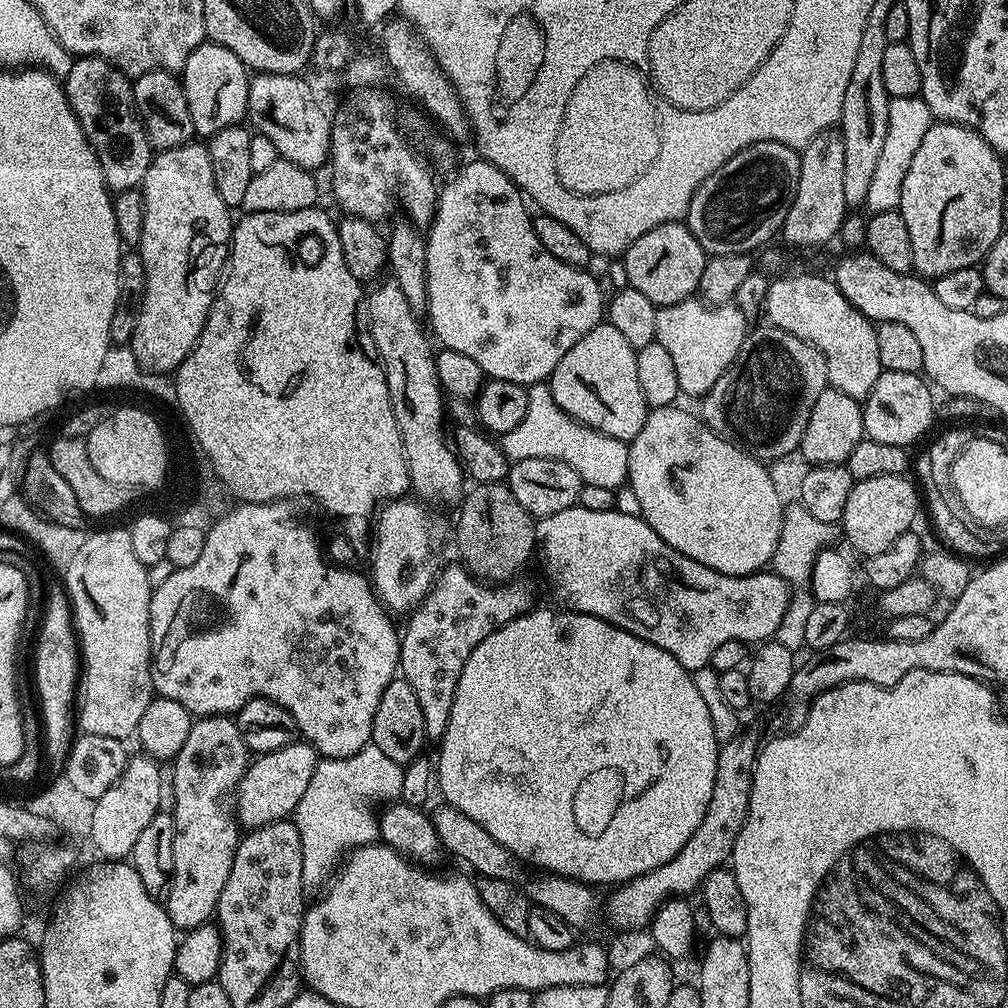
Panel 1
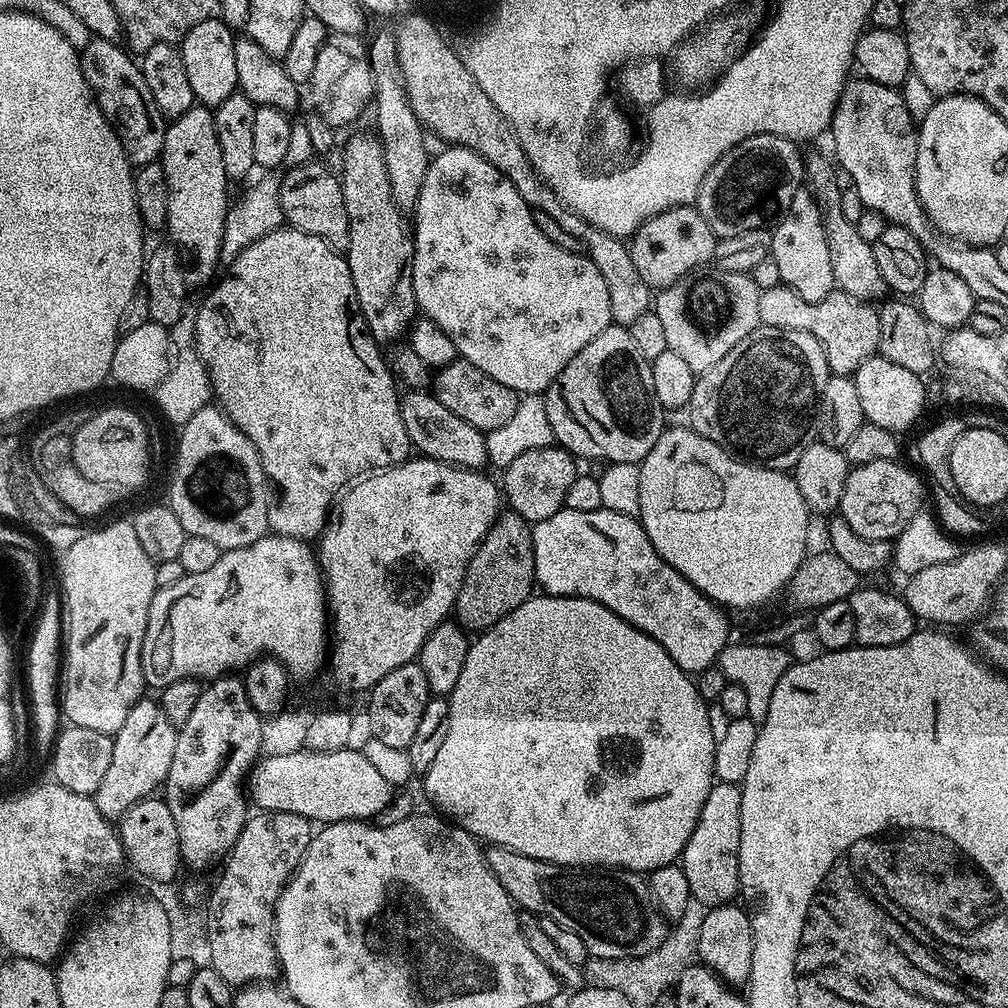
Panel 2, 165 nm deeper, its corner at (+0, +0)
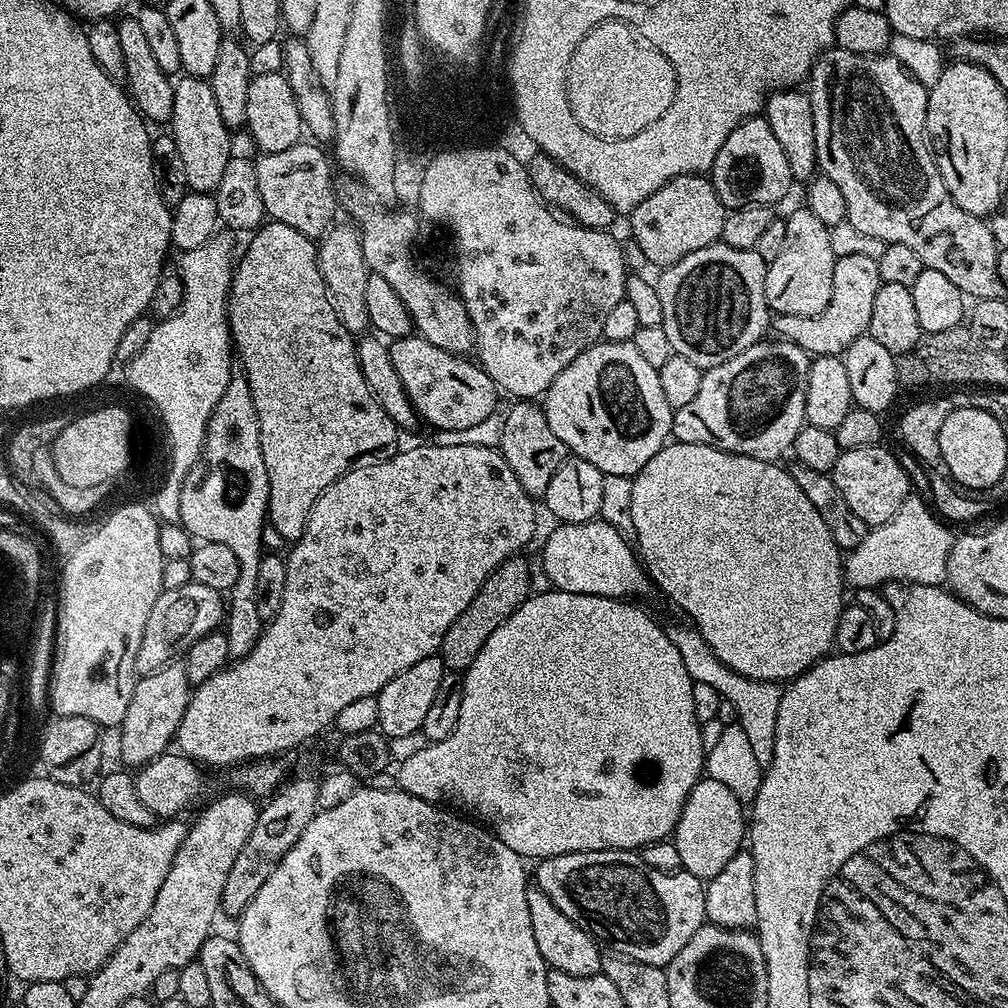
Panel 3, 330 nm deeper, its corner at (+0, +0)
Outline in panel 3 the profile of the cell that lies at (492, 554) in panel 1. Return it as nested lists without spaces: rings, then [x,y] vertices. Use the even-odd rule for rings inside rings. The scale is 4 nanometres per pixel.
[[[517,554],[499,564],[488,575],[486,582],[482,582],[470,606],[466,606],[466,610],[458,614],[450,630],[446,630],[438,655],[447,671],[463,673],[464,669],[470,666],[470,662],[478,658],[478,650],[486,646],[486,638],[490,638],[490,634],[494,634],[494,630],[498,630],[498,626],[502,626],[502,622],[506,622],[506,618],[510,618],[510,614],[514,614],[514,610],[518,610],[518,606],[528,600],[532,592],[532,570],[529,561],[524,561],[524,558],[523,555]]]

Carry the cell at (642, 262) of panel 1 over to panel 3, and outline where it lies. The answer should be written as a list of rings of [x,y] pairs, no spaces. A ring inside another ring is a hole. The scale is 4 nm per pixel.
[[[707,175],[679,176],[666,186],[654,190],[646,202],[633,208],[631,239],[657,266],[667,266],[686,258],[686,254],[694,254],[694,250],[702,250],[702,246],[710,246],[720,240],[726,209],[714,190],[711,179]]]

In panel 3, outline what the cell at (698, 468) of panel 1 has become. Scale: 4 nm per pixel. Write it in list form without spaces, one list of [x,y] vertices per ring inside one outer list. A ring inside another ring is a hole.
[[[669,442],[658,450],[658,454],[654,454],[654,458],[650,458],[650,462],[646,462],[646,466],[642,466],[640,472],[636,473],[633,479],[630,515],[636,538],[634,544],[649,581],[655,587],[657,584],[689,616],[687,619],[691,621],[696,631],[702,634],[702,638],[706,638],[710,650],[718,654],[720,661],[730,666],[730,670],[746,678],[791,682],[833,651],[838,618],[846,603],[844,597],[846,585],[842,550],[836,545],[834,538],[830,538],[830,530],[826,527],[826,522],[822,522],[822,514],[818,514],[810,498],[802,494],[802,486],[798,486],[791,471],[787,467],[779,468],[780,466],[779,463],[771,460],[759,460],[749,456],[739,456],[733,452],[723,452],[713,444]]]

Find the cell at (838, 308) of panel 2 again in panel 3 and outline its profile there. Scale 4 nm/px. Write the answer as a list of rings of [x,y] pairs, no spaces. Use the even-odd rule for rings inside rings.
[[[864,254],[837,257],[830,302],[827,304],[826,310],[818,316],[776,316],[774,320],[775,335],[802,346],[804,352],[812,356],[843,355],[850,343],[867,333],[871,307],[881,283],[876,260]]]

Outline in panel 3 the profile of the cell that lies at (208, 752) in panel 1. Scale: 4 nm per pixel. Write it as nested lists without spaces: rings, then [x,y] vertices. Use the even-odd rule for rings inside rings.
[[[238,360],[231,364],[231,378],[218,406],[214,406],[204,435],[204,451],[196,465],[180,483],[179,523],[197,541],[222,542],[234,550],[238,558],[240,577],[232,587],[226,604],[228,655],[239,658],[250,654],[262,631],[262,621],[256,609],[256,579],[262,555],[262,541],[268,515],[268,475],[262,458],[258,414],[250,394],[249,380]]]

